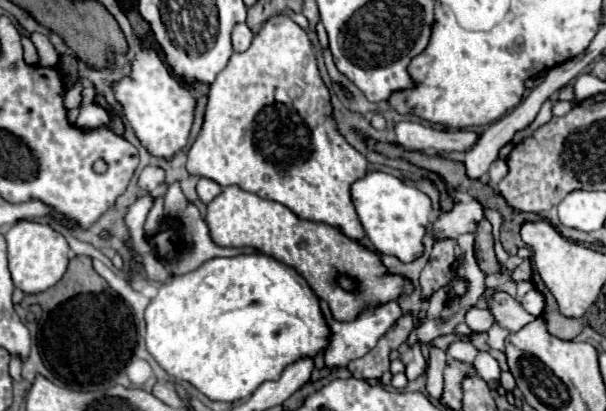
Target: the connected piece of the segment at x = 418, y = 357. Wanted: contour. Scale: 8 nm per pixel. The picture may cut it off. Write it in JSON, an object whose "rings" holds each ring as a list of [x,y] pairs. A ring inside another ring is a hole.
{"rings":[[[415,344],[412,347],[414,360],[406,366],[405,374],[408,381],[414,381],[426,370],[426,361],[421,352],[421,345]]]}

